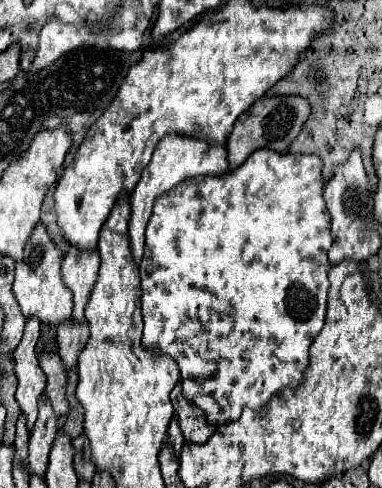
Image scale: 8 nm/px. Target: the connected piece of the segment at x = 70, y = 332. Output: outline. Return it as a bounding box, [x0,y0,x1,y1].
[57,320,89,370]

